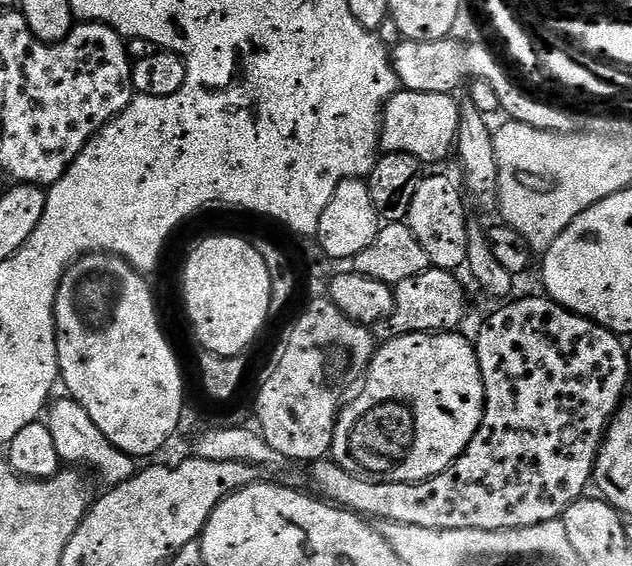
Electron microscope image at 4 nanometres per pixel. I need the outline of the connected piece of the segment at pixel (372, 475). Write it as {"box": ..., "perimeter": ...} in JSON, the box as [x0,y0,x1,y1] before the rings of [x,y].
{"box":[330,332,487,482],"perimeter":[[[403,332],[400,338],[391,338],[384,346],[382,343],[376,349],[375,355],[373,355],[370,364],[367,366],[367,373],[361,382],[363,391],[359,395],[356,393],[340,409],[339,418],[335,421],[330,457],[336,464],[341,468],[345,468],[345,472],[357,476],[357,480],[424,482],[427,478],[432,478],[448,470],[467,451],[467,445],[473,440],[477,428],[483,423],[483,403],[487,401],[487,397],[483,391],[483,377],[481,376],[479,361],[475,355],[475,347],[470,341],[466,342],[461,335],[462,333],[459,332]]]}

